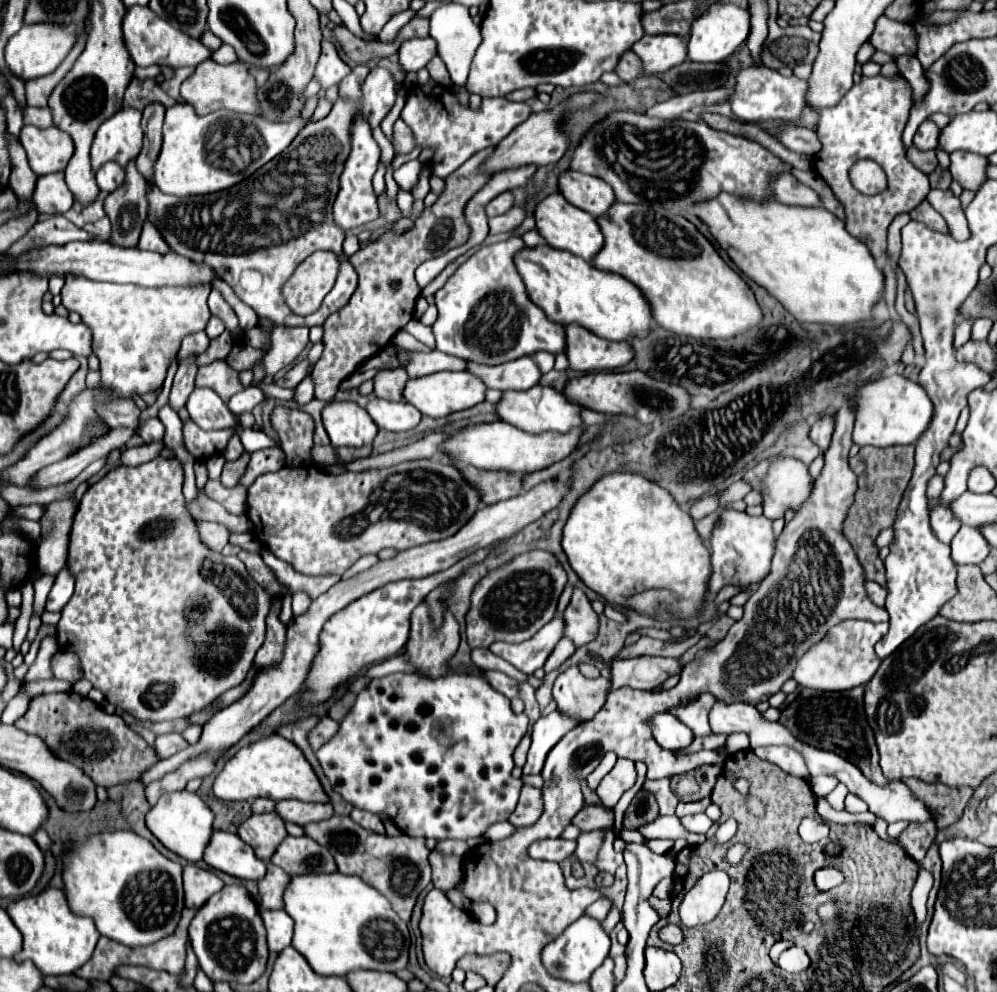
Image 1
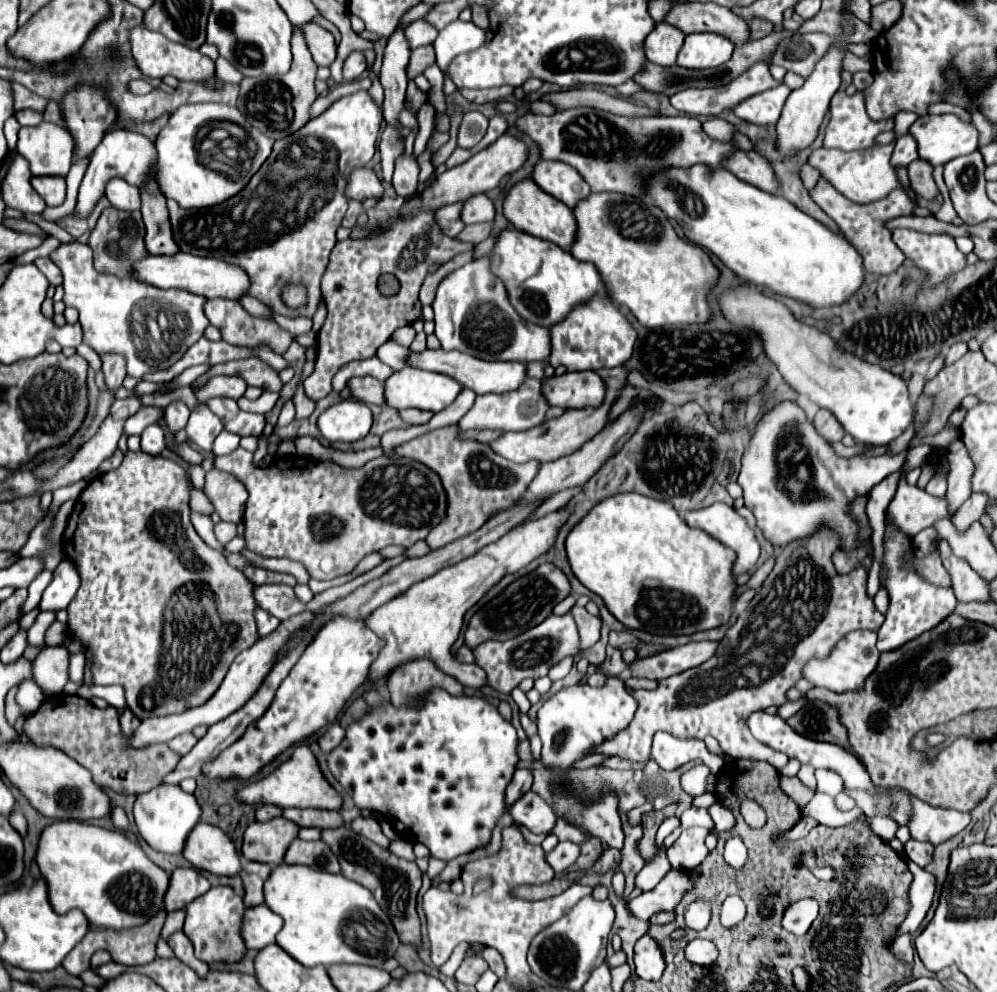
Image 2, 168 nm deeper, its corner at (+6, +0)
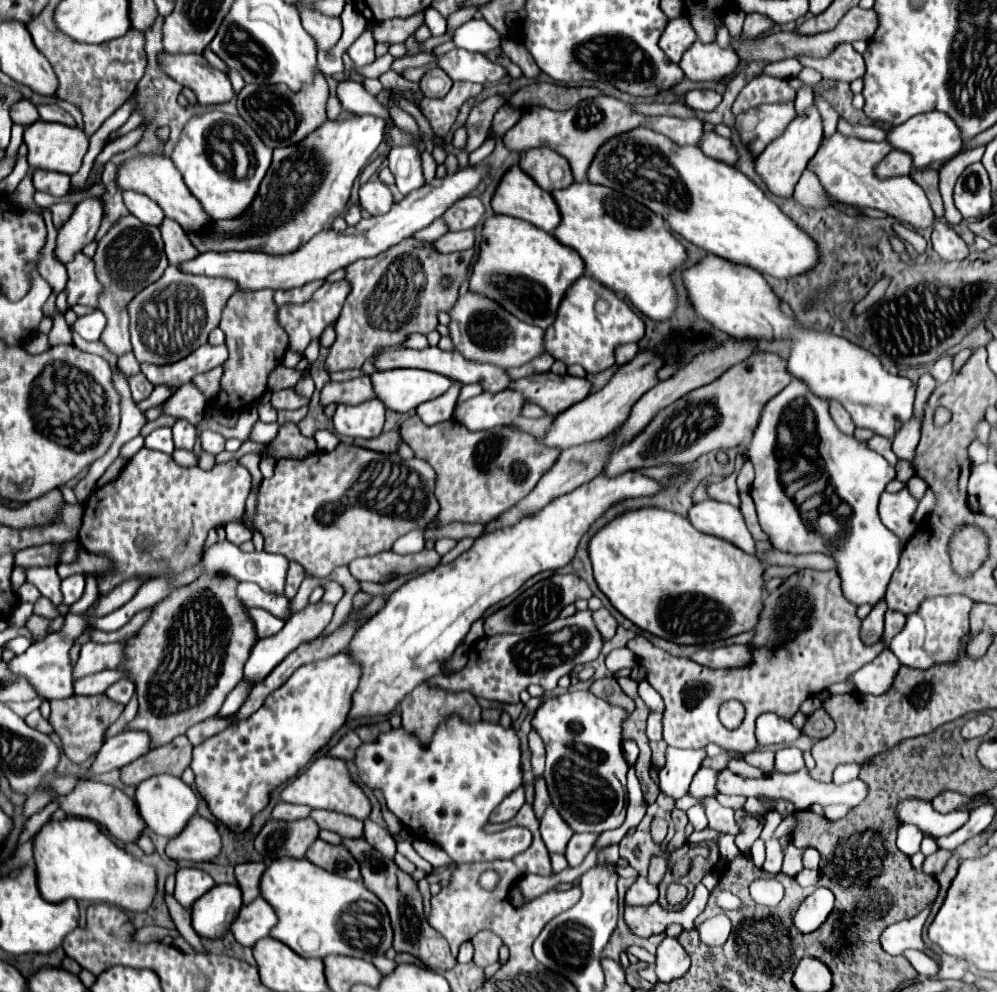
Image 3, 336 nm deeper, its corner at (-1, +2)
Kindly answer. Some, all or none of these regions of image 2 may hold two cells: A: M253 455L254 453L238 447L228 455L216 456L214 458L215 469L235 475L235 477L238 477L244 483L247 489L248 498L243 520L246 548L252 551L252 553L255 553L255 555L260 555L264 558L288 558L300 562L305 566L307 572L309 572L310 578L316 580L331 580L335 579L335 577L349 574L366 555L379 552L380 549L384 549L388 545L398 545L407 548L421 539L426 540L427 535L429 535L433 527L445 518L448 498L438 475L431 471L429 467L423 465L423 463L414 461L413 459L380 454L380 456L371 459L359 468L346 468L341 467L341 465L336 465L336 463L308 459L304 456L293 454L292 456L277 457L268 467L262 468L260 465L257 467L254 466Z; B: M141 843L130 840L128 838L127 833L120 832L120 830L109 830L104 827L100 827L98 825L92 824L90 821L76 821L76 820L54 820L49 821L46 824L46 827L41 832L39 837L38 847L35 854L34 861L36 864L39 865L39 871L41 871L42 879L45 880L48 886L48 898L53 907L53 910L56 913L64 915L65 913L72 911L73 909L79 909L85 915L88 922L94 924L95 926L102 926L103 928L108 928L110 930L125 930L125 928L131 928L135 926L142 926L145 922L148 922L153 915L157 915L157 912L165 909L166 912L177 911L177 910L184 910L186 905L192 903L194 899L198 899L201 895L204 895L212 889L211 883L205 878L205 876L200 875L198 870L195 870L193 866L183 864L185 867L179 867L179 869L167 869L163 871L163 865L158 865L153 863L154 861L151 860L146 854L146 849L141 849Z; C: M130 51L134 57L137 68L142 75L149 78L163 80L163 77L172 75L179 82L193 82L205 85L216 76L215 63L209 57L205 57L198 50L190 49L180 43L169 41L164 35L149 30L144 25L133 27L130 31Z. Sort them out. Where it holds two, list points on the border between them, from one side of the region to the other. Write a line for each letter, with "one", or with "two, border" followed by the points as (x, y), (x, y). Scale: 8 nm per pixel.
A: one
B: two, border (170, 871), (168, 886), (163, 897), (163, 908)
C: one

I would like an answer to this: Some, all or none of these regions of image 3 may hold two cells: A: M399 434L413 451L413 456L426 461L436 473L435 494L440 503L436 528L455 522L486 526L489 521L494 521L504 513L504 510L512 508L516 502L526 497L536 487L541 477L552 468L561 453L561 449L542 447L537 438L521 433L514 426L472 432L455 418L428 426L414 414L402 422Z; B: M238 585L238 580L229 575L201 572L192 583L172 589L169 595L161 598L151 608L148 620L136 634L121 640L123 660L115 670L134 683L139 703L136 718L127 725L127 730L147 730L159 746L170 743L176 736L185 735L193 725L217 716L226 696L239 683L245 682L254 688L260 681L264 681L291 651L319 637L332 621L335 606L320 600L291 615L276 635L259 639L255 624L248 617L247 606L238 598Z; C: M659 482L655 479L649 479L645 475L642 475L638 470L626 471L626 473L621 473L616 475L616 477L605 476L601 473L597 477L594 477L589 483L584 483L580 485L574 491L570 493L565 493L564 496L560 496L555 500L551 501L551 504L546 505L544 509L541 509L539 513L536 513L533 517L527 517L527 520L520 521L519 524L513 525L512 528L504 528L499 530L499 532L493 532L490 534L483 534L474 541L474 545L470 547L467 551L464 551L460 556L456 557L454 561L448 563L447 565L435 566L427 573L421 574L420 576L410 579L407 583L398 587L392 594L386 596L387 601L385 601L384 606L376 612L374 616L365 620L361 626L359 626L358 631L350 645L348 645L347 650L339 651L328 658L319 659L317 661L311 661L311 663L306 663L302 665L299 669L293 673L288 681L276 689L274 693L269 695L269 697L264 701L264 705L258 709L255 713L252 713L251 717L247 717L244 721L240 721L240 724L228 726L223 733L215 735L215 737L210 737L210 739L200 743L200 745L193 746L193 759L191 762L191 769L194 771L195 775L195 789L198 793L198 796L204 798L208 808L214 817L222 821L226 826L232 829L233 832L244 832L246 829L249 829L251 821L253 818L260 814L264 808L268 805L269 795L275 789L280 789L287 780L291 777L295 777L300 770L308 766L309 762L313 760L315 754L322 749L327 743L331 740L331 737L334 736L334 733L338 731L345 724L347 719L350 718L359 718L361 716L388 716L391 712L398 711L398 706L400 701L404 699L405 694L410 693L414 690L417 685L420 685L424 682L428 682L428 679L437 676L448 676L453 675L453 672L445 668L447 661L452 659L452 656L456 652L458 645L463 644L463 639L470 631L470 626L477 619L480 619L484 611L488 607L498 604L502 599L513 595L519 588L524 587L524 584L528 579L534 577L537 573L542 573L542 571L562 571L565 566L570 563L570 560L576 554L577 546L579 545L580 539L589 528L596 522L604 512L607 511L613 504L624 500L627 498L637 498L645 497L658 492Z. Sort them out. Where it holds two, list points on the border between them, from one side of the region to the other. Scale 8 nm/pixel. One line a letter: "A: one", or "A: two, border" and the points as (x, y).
A: one
B: two, border (258, 637), (243, 664), (241, 681)
C: two, border (346, 651), (356, 659), (361, 668), (359, 682), (351, 696), (348, 718)

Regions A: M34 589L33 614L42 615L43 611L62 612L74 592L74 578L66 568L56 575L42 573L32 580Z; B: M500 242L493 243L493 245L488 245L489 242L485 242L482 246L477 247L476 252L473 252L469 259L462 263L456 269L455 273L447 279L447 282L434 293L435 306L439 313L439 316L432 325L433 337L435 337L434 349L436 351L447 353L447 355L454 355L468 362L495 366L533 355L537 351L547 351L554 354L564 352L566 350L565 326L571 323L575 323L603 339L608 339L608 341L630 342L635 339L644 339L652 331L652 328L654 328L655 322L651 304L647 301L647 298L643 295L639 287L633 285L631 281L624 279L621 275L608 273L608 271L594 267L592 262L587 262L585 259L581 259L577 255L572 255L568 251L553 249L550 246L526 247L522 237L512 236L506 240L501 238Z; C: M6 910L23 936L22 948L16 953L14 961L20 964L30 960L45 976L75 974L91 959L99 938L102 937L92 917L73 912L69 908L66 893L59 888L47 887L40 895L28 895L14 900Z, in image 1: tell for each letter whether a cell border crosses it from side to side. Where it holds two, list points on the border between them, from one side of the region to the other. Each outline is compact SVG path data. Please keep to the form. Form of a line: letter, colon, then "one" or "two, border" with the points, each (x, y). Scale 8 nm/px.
A: two, border (56, 576), (45, 601), (45, 610)
B: two, border (525, 245), (514, 256), (514, 264), (525, 285), (528, 298), (550, 320), (564, 326)
C: one

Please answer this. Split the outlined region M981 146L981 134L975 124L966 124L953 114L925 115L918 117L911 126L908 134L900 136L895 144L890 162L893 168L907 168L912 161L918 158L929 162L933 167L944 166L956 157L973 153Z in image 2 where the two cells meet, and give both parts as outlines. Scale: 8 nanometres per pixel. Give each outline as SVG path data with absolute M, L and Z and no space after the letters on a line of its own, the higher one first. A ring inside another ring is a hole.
M953 114L925 115L918 117L911 126L908 134L917 142L918 158L929 162L933 167L944 166L956 157L962 157L973 153L981 146L981 134L975 128L975 124L966 124Z
M911 134L900 136L895 144L890 162L893 168L907 168L912 161L918 159L917 142Z

